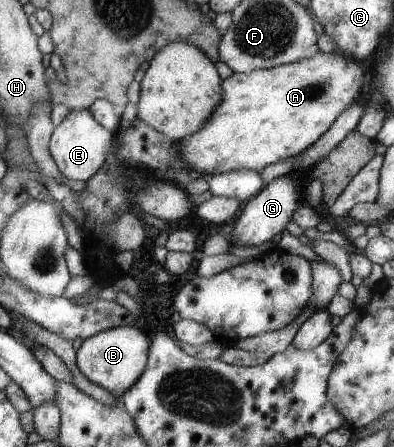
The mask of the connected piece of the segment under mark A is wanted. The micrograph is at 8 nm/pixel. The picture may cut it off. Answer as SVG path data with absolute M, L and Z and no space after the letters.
M318 51L316 55L312 55L312 57L308 57L308 59L300 59L300 61L274 66L266 70L256 70L249 74L233 72L232 77L223 81L225 98L222 99L221 106L218 107L213 117L210 118L210 121L206 123L206 127L202 127L200 131L197 131L194 135L190 135L189 138L177 141L178 147L182 149L182 156L186 163L188 163L190 167L196 168L202 175L208 173L208 177L214 174L232 171L232 169L256 169L256 171L260 172L262 167L298 155L298 153L302 153L302 151L306 151L314 142L317 142L318 139L326 133L326 129L330 127L330 123L336 122L353 103L356 103L354 99L356 99L356 95L358 95L358 91L360 91L362 77L364 77L364 71L360 69L358 59L354 59L354 61L348 63L348 61L344 59L344 55L339 51L332 51L332 53L322 53L322 51Z

